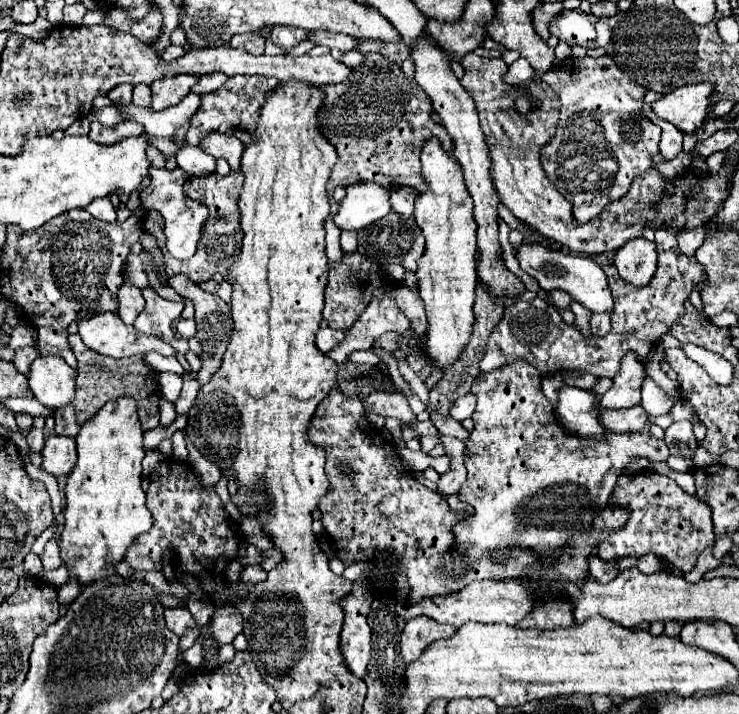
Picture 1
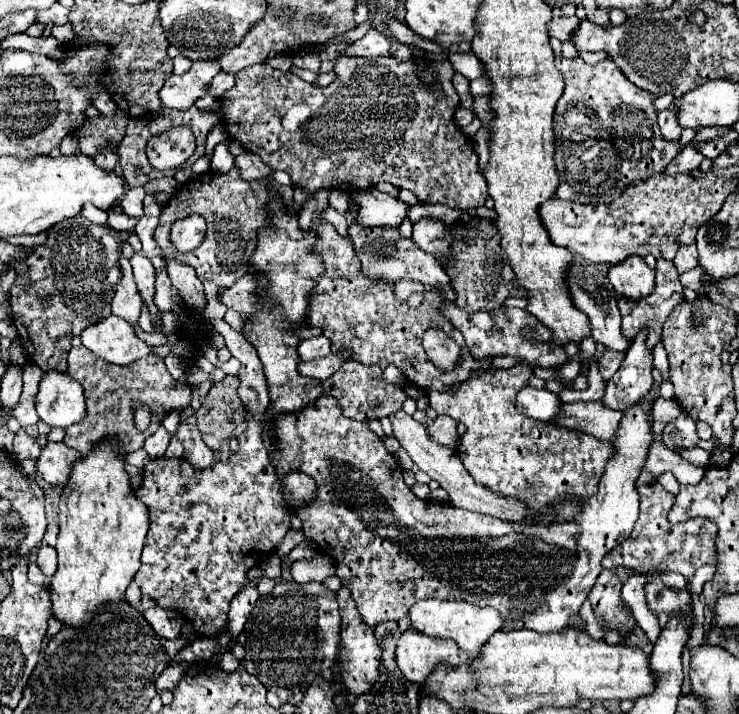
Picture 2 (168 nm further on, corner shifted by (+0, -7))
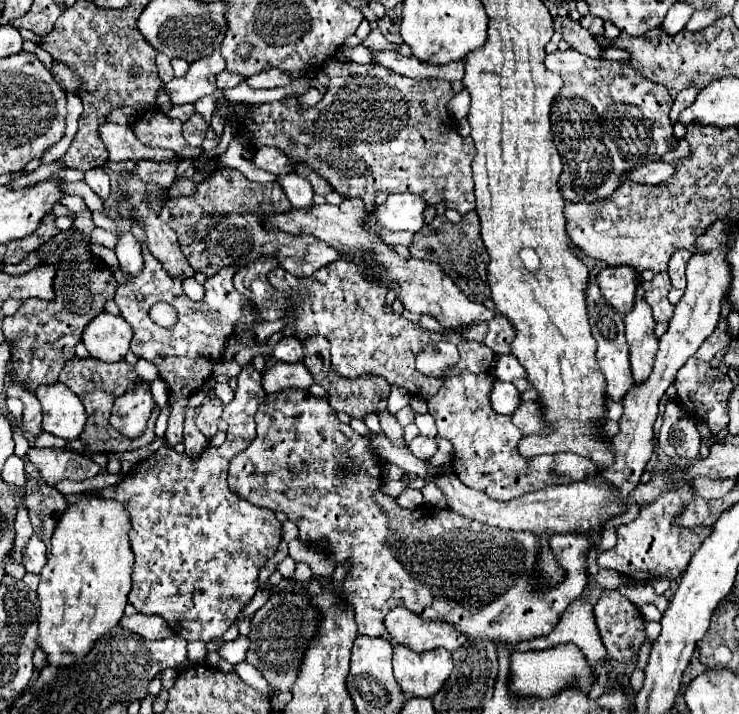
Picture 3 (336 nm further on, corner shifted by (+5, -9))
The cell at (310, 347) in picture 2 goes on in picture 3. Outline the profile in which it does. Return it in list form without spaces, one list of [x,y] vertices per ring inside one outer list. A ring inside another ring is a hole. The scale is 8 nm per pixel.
[[[284,336],[276,344],[272,354],[282,362],[300,362],[300,360],[304,360],[304,344],[302,344],[302,340],[296,340],[294,336]]]

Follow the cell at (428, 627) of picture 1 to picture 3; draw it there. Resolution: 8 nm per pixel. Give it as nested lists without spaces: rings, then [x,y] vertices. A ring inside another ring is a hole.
[[[394,646],[394,678],[408,698],[432,698],[454,670],[452,654],[444,648],[414,652],[408,646]]]

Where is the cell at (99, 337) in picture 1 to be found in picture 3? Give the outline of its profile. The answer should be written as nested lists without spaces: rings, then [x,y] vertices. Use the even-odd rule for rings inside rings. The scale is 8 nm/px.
[[[102,312],[88,328],[84,328],[82,344],[92,358],[102,362],[120,362],[130,350],[132,328],[122,316]]]

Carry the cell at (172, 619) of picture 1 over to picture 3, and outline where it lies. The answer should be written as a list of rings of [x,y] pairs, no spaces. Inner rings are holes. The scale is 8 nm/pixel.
[[[148,614],[122,616],[120,626],[144,636],[146,640],[160,640],[160,638],[168,638],[174,634],[162,616],[148,616]]]

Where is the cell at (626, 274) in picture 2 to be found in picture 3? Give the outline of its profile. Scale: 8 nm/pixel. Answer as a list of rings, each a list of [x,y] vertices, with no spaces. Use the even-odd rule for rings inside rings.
[[[616,266],[616,268],[604,268],[596,276],[598,286],[604,294],[604,298],[618,310],[628,314],[636,300],[636,288],[638,288],[638,274],[628,266]]]

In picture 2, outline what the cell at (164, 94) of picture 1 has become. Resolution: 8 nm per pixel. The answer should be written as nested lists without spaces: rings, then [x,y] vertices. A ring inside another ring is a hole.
[[[217,60],[193,62],[191,70],[181,76],[171,76],[165,80],[159,96],[165,108],[189,110],[197,98],[207,96],[207,86],[221,72]]]

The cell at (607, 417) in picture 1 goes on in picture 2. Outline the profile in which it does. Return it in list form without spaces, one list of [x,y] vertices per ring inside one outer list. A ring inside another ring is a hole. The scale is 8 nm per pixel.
[[[571,402],[561,406],[561,414],[557,414],[555,424],[585,432],[597,440],[611,440],[621,416],[621,412],[605,408],[603,402]]]

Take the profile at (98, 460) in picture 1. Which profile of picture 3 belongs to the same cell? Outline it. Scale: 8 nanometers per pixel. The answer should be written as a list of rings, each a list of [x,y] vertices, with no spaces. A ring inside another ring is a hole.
[[[98,494],[80,496],[60,516],[38,584],[38,644],[48,654],[50,664],[70,666],[124,616],[134,566],[134,552],[128,538],[130,530],[132,518],[124,504]],[[64,652],[76,656],[62,656]]]

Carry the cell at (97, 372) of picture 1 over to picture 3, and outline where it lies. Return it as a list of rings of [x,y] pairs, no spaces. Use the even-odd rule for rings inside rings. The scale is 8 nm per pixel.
[[[70,358],[66,362],[66,366],[62,368],[60,372],[60,382],[64,382],[84,404],[86,408],[86,414],[88,414],[88,420],[86,420],[86,426],[80,434],[80,442],[84,442],[84,450],[80,452],[82,456],[90,458],[92,454],[100,452],[100,454],[120,454],[120,452],[128,452],[128,450],[136,450],[136,448],[142,448],[142,446],[148,446],[156,440],[156,434],[154,434],[154,420],[158,418],[160,414],[160,406],[154,406],[152,410],[152,416],[148,420],[148,428],[146,432],[136,438],[136,440],[128,440],[126,436],[122,436],[116,428],[112,428],[110,424],[110,410],[114,406],[114,400],[124,394],[130,386],[136,386],[136,384],[144,384],[146,380],[142,380],[134,366],[128,364],[126,360],[122,362],[116,362],[116,364],[106,364],[106,362],[100,362],[100,360],[92,360],[92,358]]]

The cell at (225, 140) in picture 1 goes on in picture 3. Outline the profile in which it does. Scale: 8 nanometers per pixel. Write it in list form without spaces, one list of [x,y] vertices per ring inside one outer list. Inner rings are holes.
[[[260,148],[256,150],[254,158],[252,158],[252,164],[260,170],[266,170],[270,174],[276,174],[276,176],[282,176],[282,174],[288,174],[288,172],[294,172],[294,164],[286,158],[286,154],[278,148]]]

